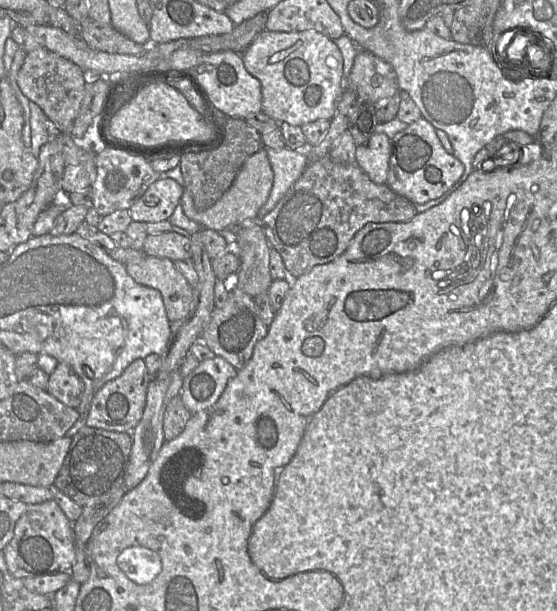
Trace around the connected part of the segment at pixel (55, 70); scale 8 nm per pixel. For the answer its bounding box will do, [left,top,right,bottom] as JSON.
[17,47,88,135]

